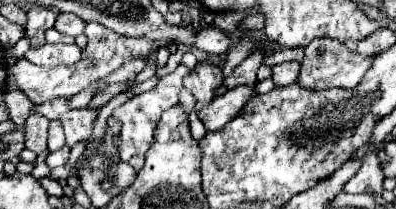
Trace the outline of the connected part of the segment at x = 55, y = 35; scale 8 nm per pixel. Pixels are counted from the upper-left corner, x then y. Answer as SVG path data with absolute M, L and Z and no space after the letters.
M50 28L45 32L45 38L47 43L58 43L58 42L74 43L75 42L75 38L73 36L62 34L54 28Z

